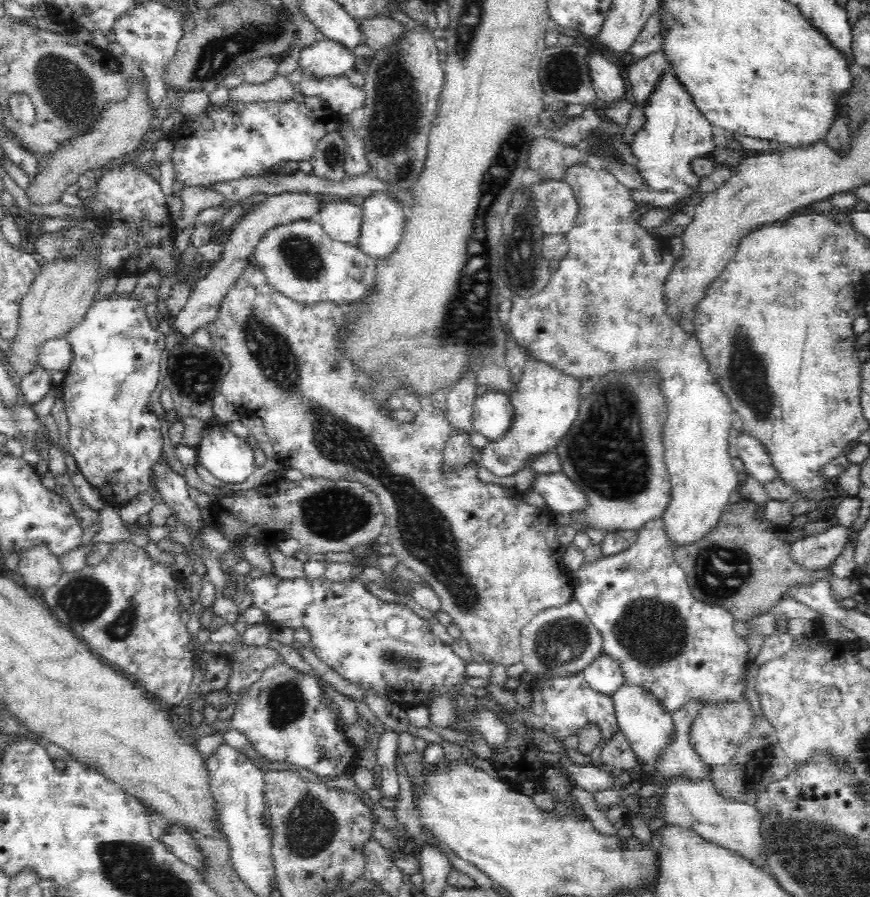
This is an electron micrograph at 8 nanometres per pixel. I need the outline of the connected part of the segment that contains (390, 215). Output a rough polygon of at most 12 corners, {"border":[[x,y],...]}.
{"border":[[365,198],[357,249],[386,262],[404,236],[402,207]]}

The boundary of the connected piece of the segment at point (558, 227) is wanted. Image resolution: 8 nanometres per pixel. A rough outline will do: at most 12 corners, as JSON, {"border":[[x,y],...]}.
{"border":[[567,181],[533,185],[545,235],[566,235],[578,203]]}

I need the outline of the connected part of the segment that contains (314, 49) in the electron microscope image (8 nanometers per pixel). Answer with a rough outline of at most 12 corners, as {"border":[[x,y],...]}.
{"border":[[326,36],[300,51],[316,76],[342,76],[356,55]]}

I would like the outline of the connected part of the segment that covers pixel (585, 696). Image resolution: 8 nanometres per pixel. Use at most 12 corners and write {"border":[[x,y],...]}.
{"border":[[582,673],[537,680],[520,721],[560,740],[590,723],[621,732],[613,700]]}

